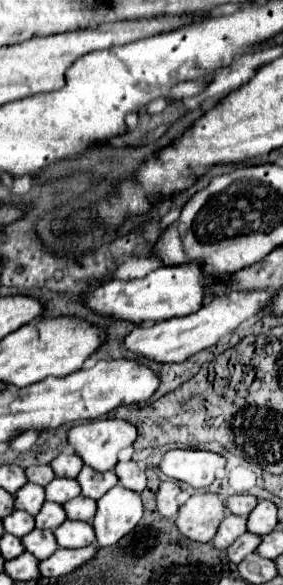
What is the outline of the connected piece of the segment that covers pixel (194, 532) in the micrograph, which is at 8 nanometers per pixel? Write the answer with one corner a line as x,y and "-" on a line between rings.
199,492
181,506
175,522
183,536
197,542
211,542
227,514
227,504
223,504
219,494

